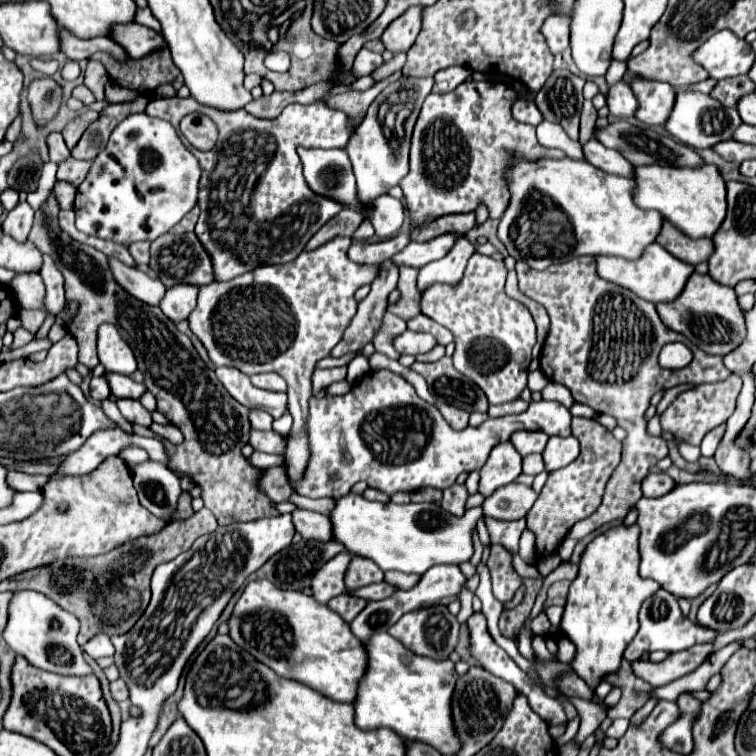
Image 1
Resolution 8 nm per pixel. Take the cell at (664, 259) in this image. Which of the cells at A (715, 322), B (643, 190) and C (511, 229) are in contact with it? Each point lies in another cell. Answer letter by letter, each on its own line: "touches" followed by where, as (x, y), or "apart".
A: touches (679, 294)
B: apart
C: touches (624, 257)

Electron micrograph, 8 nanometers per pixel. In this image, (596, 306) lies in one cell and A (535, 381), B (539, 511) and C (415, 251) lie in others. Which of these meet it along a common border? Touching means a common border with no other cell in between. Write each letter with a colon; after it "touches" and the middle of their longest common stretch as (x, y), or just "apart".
A: touches (544, 374)
B: touches (596, 507)
C: apart

